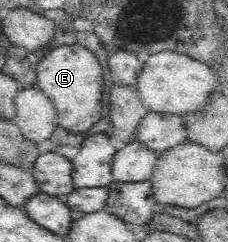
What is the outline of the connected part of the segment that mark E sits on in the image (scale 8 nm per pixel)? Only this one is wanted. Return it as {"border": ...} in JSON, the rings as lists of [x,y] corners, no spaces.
{"border":[[[64,44],[47,53],[36,68],[36,87],[46,94],[57,113],[56,125],[79,134],[87,132],[100,121],[102,113],[102,66],[97,57],[78,44]]]}

